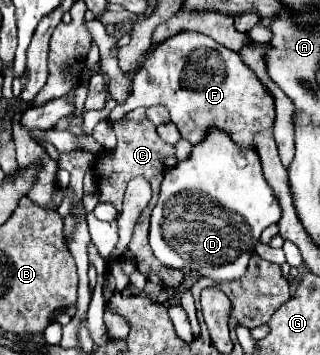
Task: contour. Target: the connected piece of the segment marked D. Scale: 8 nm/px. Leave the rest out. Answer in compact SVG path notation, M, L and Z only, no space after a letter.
M210 126L202 142L192 146L186 160L180 160L162 180L158 204L152 210L150 222L150 246L156 258L166 268L176 270L196 270L200 276L212 278L216 282L236 280L246 272L246 262L258 244L264 228L276 224L282 216L282 208L274 190L268 186L258 152L254 148L240 148L232 142L230 134L222 128Z

